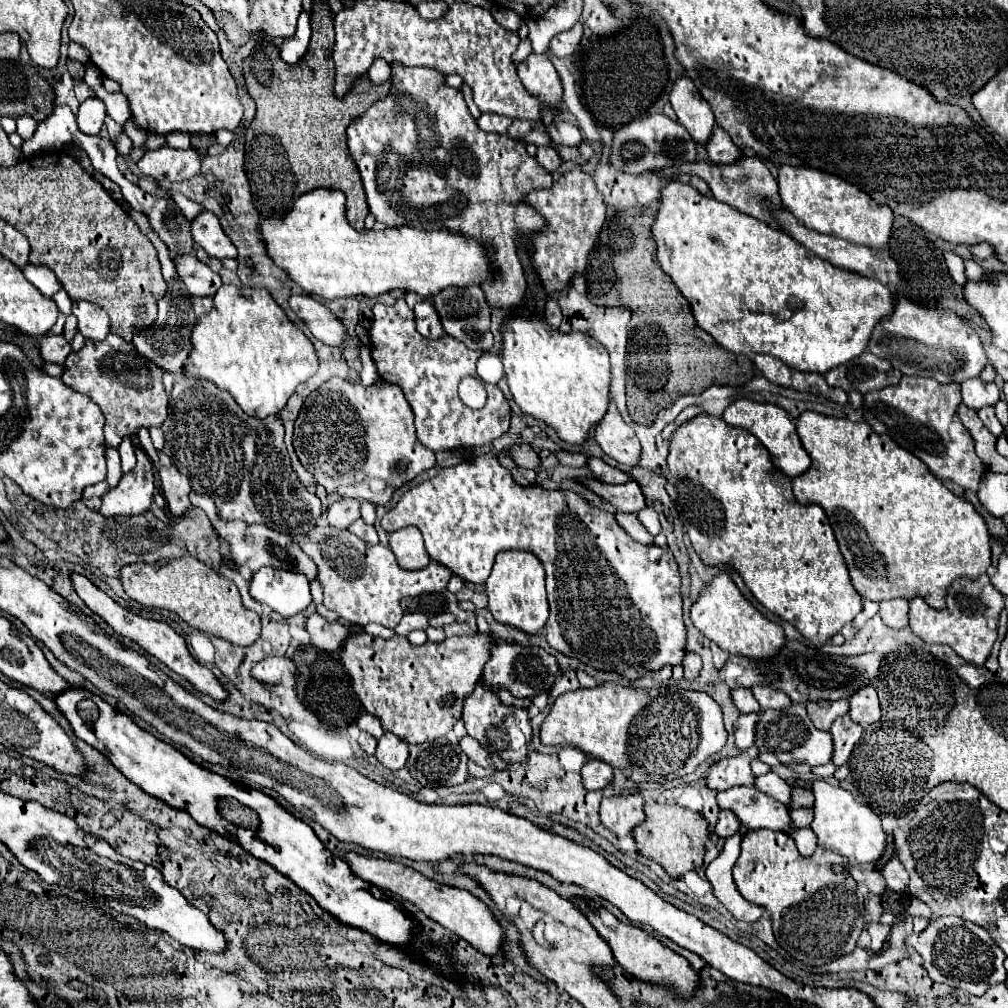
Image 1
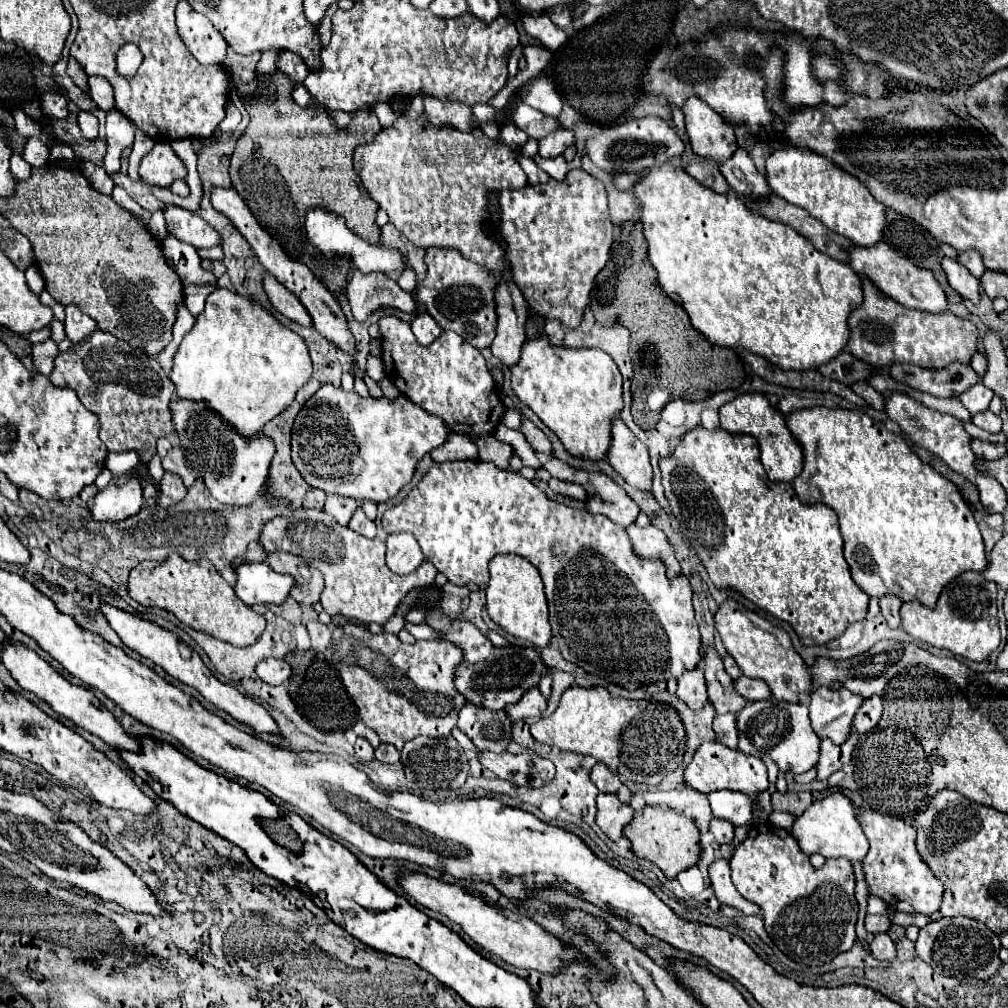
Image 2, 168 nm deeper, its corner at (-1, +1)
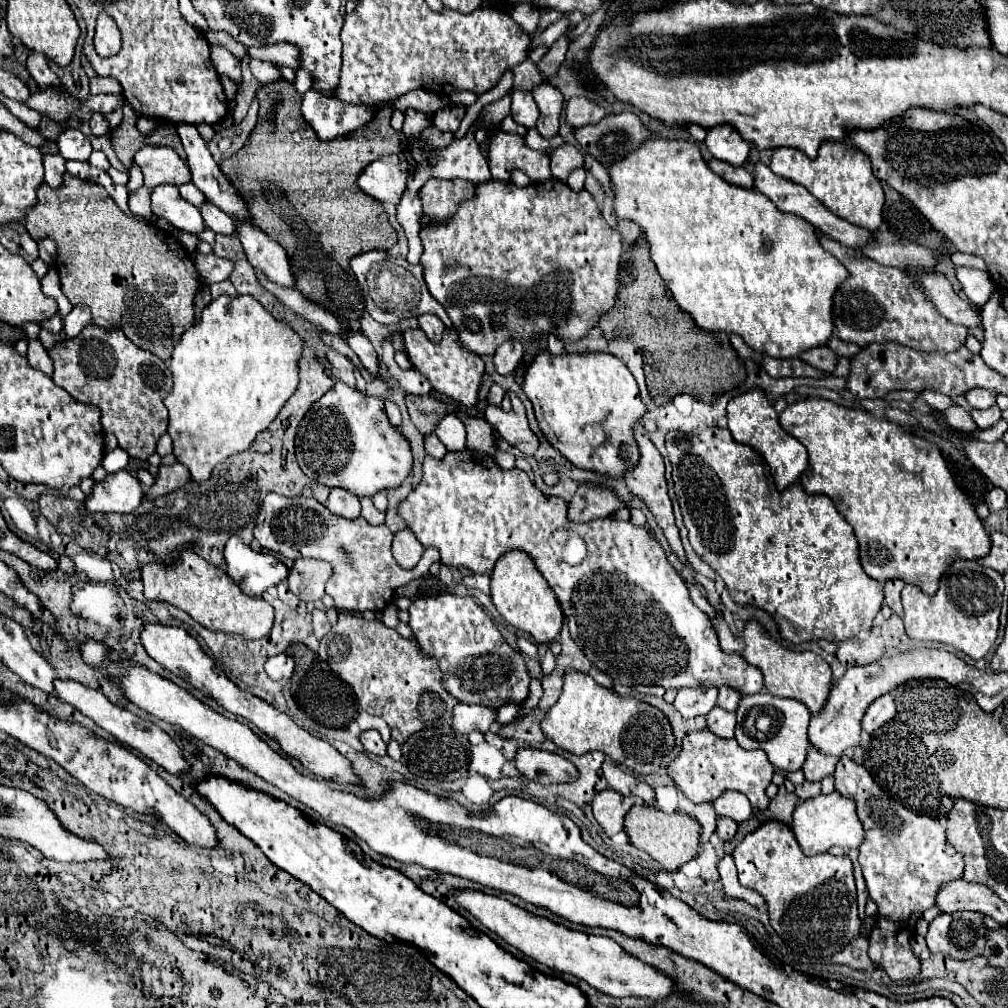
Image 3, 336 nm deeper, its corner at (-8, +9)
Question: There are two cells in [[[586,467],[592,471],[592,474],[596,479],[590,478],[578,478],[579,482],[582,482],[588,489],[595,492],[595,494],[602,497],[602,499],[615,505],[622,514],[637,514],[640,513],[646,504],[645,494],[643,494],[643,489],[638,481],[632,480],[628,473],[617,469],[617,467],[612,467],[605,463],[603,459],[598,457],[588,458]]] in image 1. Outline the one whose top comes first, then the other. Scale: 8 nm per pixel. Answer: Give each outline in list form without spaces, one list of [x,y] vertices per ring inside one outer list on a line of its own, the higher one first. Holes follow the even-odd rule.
[[[598,457],[588,458],[586,467],[592,471],[592,474],[598,481],[602,481],[607,484],[625,484],[632,481],[632,478],[625,471],[617,469],[617,467],[612,467],[605,463],[603,459]]]
[[[578,478],[588,489],[615,505],[622,514],[640,513],[646,504],[645,494],[638,481],[625,484],[607,484],[590,478]]]

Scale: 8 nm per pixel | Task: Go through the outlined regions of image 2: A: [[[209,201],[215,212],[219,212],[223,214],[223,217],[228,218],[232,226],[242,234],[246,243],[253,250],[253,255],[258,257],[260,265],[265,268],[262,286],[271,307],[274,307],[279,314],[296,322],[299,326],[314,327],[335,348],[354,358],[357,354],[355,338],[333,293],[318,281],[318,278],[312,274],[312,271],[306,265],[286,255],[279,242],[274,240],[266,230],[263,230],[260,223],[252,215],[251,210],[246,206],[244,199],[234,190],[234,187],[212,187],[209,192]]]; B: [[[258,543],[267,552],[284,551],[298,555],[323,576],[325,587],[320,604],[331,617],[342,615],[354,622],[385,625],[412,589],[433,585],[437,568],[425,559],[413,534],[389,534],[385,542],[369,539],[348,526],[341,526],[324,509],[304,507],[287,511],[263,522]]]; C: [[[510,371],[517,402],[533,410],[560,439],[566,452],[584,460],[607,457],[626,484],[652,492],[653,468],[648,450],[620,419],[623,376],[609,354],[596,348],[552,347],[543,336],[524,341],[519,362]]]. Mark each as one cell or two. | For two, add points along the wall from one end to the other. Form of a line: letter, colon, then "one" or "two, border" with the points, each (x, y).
A: two, border (265, 271), (269, 271), (299, 300), (309, 315), (312, 326)
B: two, border (385, 542), (385, 564), (399, 575), (409, 574), (425, 559)
C: two, border (619, 419), (611, 425), (611, 437), (607, 456)

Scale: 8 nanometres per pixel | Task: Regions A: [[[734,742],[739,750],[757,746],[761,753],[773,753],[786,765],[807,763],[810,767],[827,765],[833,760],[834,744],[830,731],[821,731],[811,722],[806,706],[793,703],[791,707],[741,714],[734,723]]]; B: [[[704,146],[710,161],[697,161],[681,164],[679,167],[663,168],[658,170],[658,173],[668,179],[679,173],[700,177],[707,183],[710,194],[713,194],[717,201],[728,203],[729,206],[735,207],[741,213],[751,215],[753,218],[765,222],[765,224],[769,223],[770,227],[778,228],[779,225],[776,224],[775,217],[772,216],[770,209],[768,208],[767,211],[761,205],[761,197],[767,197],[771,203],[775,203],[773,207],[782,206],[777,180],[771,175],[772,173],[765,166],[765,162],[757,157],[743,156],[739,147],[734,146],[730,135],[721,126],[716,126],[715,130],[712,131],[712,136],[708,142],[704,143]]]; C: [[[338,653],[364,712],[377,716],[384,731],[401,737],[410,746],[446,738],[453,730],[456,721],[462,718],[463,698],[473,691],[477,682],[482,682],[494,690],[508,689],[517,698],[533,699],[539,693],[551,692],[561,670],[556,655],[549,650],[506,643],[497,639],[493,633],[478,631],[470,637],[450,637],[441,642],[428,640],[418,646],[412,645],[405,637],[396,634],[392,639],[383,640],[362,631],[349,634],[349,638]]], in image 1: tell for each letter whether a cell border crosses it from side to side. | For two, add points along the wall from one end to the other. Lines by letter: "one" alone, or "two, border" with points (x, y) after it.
A: two, border (761, 712), (754, 729), (754, 745)
B: two, border (742, 157), (727, 164), (717, 164), (709, 161)
C: two, border (497, 639), (489, 648), (488, 661), (481, 671), (480, 681)

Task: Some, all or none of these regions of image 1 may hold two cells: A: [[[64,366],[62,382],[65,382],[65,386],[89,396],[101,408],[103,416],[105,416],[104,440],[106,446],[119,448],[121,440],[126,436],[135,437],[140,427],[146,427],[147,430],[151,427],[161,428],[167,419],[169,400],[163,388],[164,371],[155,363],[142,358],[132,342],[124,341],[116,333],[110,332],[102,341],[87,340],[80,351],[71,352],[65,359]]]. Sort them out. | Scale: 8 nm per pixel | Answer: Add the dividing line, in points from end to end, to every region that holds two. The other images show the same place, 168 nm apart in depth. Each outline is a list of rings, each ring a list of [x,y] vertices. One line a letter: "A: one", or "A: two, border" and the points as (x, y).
A: one

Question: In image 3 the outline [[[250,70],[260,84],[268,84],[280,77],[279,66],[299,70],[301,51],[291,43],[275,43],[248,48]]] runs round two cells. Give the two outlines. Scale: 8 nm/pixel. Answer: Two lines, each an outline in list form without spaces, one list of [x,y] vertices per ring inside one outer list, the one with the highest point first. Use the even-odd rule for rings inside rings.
[[[275,43],[248,48],[251,59],[276,62],[290,70],[299,70],[301,51],[291,43]]]
[[[250,59],[249,66],[253,76],[262,85],[273,82],[273,80],[277,80],[277,77],[280,77],[280,64],[276,64],[276,62]]]

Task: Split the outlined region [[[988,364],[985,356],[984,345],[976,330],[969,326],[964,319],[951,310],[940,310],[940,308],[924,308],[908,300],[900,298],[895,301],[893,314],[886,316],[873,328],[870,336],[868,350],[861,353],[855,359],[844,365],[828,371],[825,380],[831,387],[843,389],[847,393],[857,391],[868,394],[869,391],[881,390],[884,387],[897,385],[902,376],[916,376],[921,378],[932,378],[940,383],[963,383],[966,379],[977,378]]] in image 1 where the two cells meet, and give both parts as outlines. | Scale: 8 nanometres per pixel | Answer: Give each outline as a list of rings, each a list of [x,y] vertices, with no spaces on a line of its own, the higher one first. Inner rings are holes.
[[[906,298],[897,299],[893,314],[873,328],[868,350],[892,363],[902,376],[932,378],[944,384],[977,378],[988,364],[980,337],[964,319],[954,311],[924,308]]]
[[[869,350],[825,374],[825,380],[831,387],[843,389],[847,393],[857,391],[862,394],[897,385],[901,377],[901,371],[893,367],[892,363],[876,357]]]

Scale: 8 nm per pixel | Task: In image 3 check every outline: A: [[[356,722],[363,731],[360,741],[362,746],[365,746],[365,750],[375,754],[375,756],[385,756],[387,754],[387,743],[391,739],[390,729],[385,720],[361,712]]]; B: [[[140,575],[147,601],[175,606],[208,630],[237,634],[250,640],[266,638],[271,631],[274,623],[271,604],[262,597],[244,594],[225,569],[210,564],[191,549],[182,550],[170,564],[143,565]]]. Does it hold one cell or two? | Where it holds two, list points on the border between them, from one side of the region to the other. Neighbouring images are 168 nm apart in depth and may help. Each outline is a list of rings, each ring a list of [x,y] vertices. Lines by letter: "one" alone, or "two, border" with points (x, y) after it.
A: two, border (363, 731), (369, 728), (375, 729), (386, 743)
B: one

